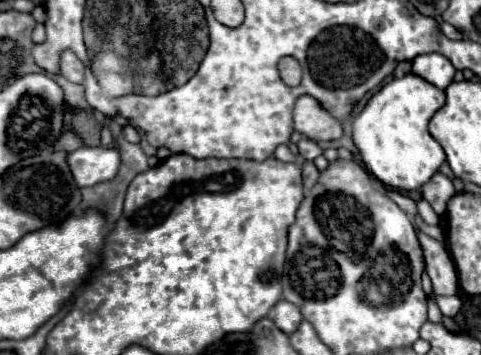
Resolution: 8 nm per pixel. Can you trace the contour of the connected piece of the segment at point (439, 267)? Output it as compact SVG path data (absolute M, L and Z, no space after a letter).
M418 233L420 245L426 257L426 273L432 279L436 295L456 295L458 293L458 275L448 247L424 233Z

